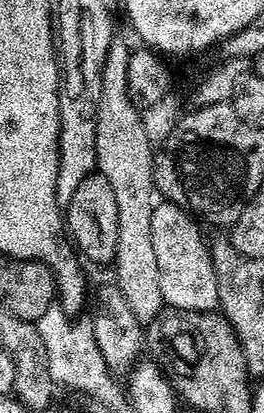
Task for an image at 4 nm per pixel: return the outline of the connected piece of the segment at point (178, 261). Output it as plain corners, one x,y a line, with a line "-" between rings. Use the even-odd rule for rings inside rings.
158,203
151,214
151,238
155,246
155,262
159,262
159,290
163,290
166,305
179,312
212,312
218,307
217,275
210,245
205,245
200,226
177,204

